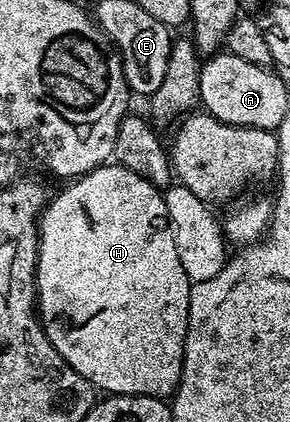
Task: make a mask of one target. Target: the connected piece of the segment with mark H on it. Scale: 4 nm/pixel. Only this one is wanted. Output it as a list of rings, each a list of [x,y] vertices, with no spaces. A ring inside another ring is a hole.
[[[111,161],[89,173],[80,175],[68,182],[64,191],[50,196],[49,202],[39,216],[39,252],[35,266],[35,294],[37,296],[37,318],[43,332],[49,337],[53,349],[81,377],[91,382],[92,387],[107,395],[153,395],[171,397],[179,387],[183,368],[183,346],[187,336],[187,318],[189,317],[189,297],[192,282],[181,267],[174,244],[173,229],[169,213],[166,212],[164,192],[155,187],[145,177],[130,172],[129,169]]]

